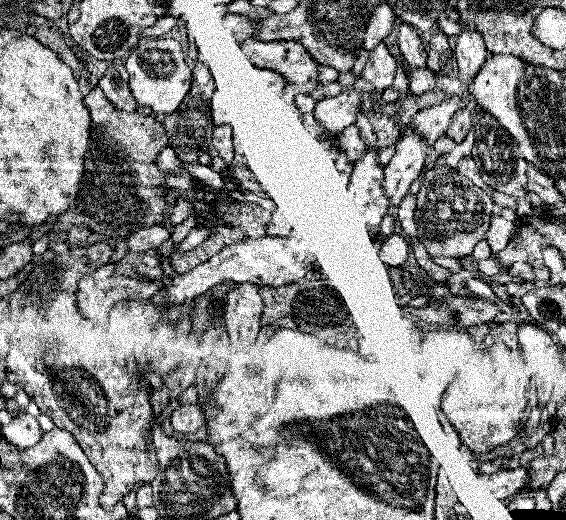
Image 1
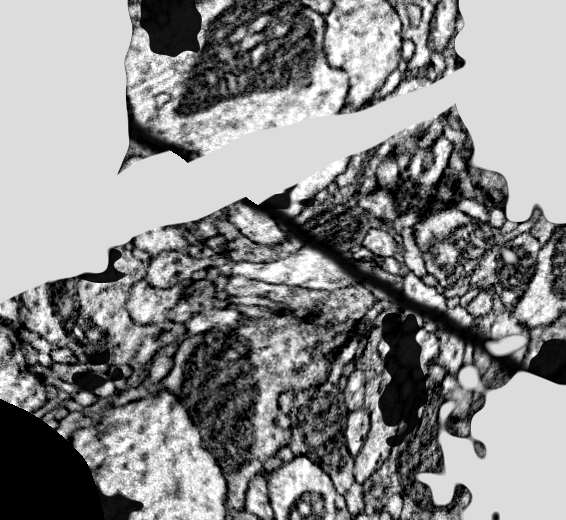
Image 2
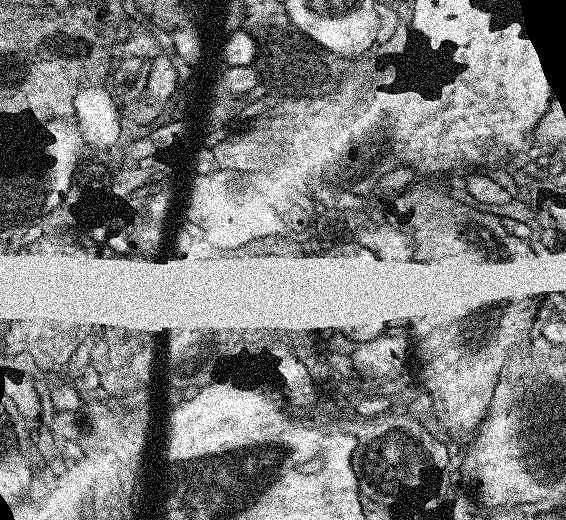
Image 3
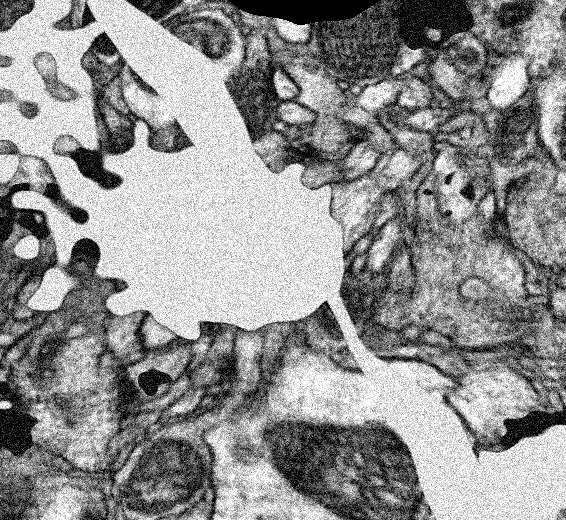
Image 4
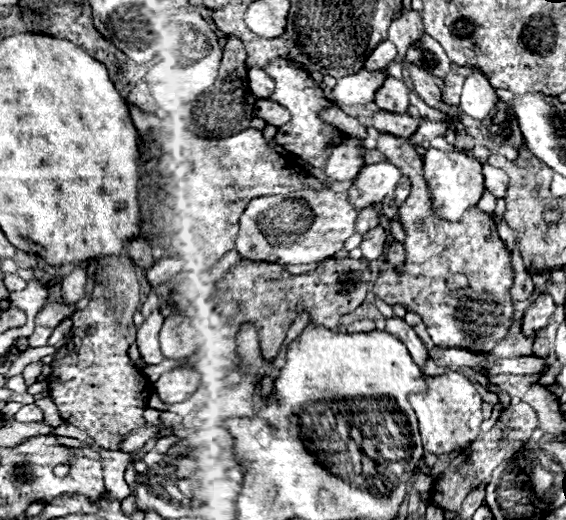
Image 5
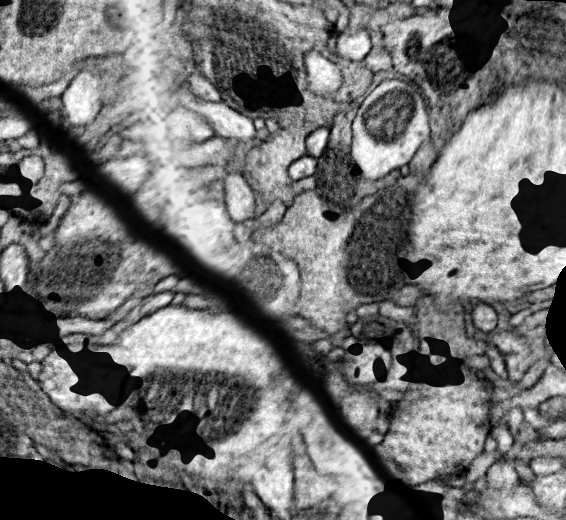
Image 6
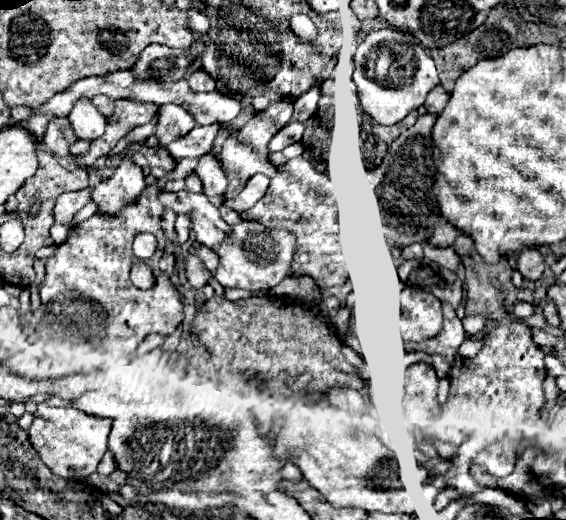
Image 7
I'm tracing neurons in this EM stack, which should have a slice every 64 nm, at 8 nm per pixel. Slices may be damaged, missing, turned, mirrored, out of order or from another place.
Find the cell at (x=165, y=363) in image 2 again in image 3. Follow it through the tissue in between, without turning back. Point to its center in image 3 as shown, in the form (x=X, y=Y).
(x=396, y=180)

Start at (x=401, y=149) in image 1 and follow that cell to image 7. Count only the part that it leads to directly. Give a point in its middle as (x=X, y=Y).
(x=205, y=222)

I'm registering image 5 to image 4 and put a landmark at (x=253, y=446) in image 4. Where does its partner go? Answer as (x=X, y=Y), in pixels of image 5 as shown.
(x=277, y=430)

